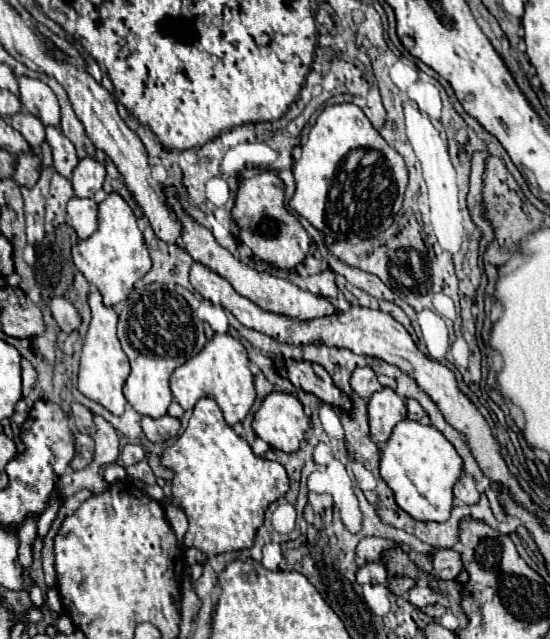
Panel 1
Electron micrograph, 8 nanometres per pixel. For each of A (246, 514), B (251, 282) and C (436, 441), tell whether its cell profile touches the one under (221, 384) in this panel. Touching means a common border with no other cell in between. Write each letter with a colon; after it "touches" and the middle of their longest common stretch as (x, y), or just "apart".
A: touches (218, 406)
B: apart
C: apart

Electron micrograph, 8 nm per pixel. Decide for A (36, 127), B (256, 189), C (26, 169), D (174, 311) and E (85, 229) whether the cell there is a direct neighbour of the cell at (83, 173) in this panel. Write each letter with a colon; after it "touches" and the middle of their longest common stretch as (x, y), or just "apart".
A: apart
B: apart
C: apart
D: apart
E: touches (83, 197)

